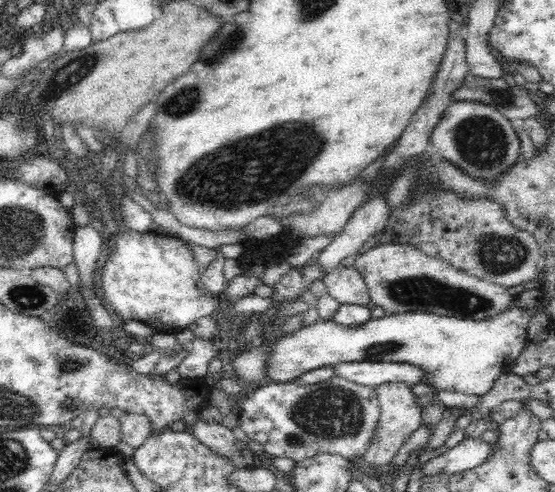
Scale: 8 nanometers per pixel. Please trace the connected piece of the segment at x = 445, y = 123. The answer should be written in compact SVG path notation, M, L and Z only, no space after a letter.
M453 101L439 119L430 136L430 142L443 159L457 164L471 176L495 180L507 166L519 158L520 146L515 124L493 106L476 101Z

